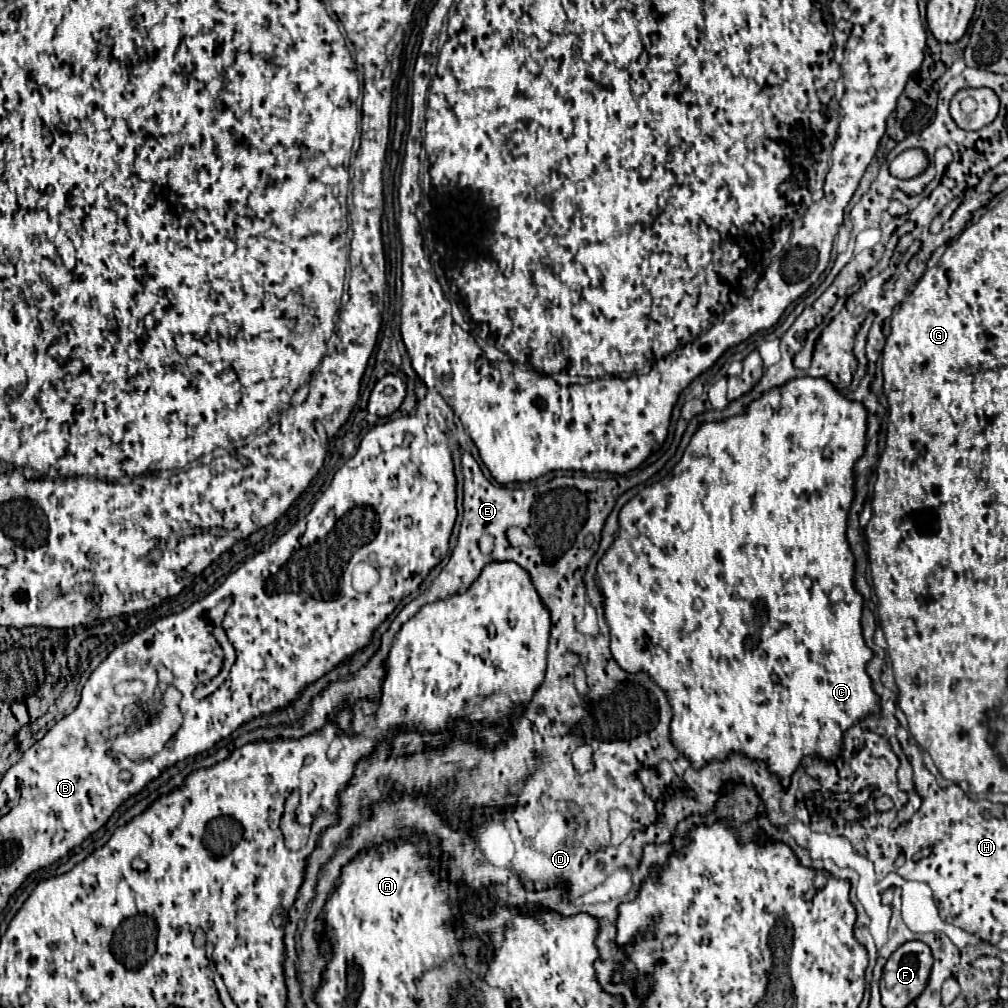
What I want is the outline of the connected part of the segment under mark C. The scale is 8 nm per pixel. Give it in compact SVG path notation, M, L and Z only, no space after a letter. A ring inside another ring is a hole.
M793 378L785 386L765 392L747 408L743 416L701 424L675 470L661 482L643 488L623 506L619 514L619 534L597 566L599 588L605 596L605 618L611 628L611 652L623 670L643 670L667 692L673 708L673 744L691 760L695 768L703 768L713 758L727 760L727 756L737 750L749 758L765 760L769 770L777 774L787 788L789 778L803 756L821 754L827 762L833 762L837 756L837 746L841 746L843 730L859 722L863 716L879 712L879 696L873 692L871 678L865 672L865 664L873 658L873 652L865 646L861 634L863 598L853 588L855 558L845 538L847 514L855 496L853 466L865 450L865 430L867 410L863 404L847 400L825 378ZM833 586L841 586L845 592L845 598L837 604L833 604L827 596ZM773 674L779 680L773 682Z

